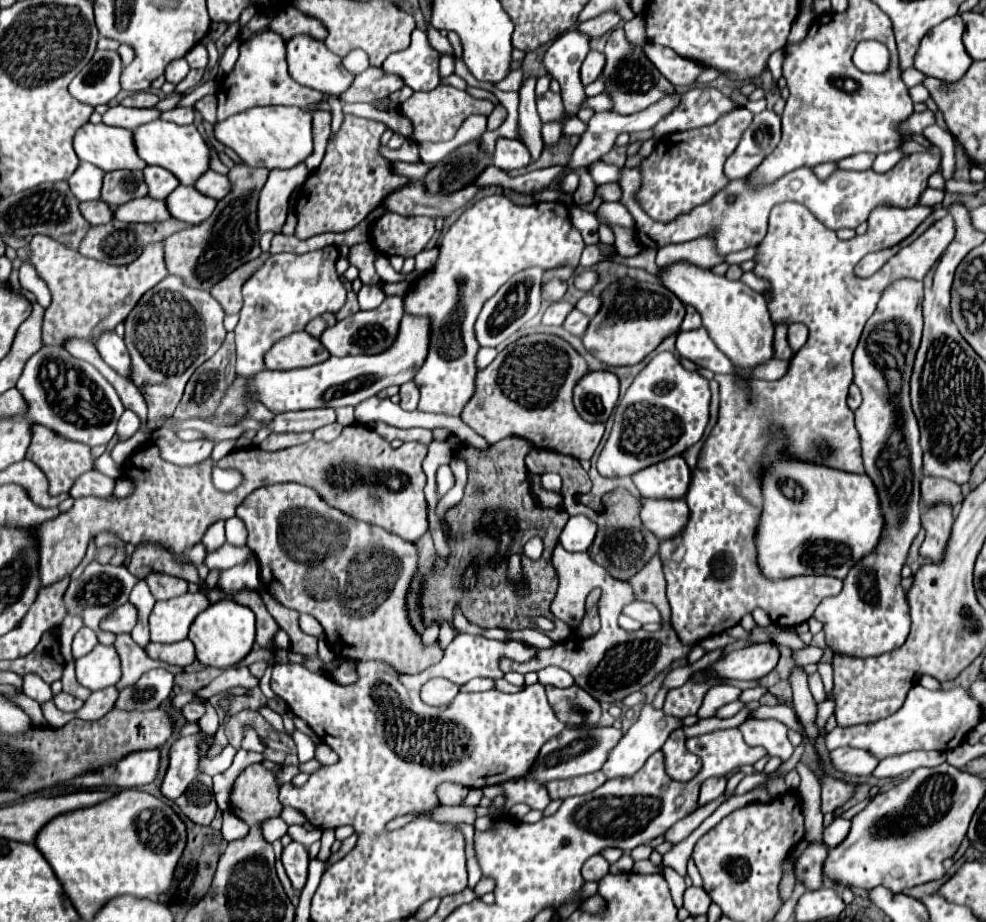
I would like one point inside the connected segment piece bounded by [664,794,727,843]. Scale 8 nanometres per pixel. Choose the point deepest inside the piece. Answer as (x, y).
(684, 827)

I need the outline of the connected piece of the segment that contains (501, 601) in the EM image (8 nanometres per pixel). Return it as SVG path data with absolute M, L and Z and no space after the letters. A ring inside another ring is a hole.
M506 437L488 449L476 449L462 443L456 453L468 465L468 483L464 487L464 499L444 513L448 523L448 547L450 557L446 563L440 563L436 555L436 565L432 573L422 583L420 609L424 627L430 623L442 625L444 621L452 625L454 607L460 607L464 617L470 623L480 625L482 629L526 629L536 627L532 617L548 617L556 623L556 629L546 633L552 641L564 641L572 629L562 621L556 621L550 611L550 603L556 597L556 571L550 563L552 549L558 543L558 535L568 521L564 509L546 509L538 505L532 497L530 479L524 471L524 457L530 451L532 443L520 437ZM476 487L484 487L484 495L476 497ZM540 537L544 541L544 553L538 561L522 557L522 567L526 571L528 595L518 595L512 583L508 581L508 559L514 553L522 553L522 547L528 539Z

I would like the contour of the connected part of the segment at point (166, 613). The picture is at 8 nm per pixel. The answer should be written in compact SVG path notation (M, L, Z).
M186 593L168 601L156 601L148 625L150 641L154 643L176 643L188 637L188 629L198 613L202 613L210 601L204 593Z

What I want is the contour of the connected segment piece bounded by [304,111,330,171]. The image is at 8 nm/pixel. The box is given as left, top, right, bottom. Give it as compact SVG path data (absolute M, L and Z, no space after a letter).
M314 111L312 117L314 117L314 121L312 121L312 127L314 127L314 151L304 161L308 171L314 171L320 165L320 161L324 157L324 151L326 151L328 137L330 137L330 113L328 111Z

